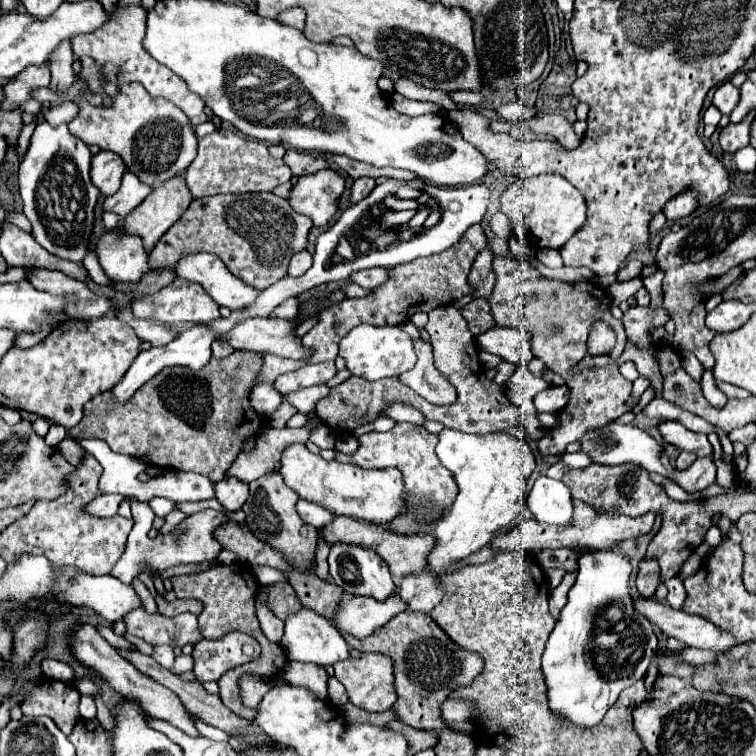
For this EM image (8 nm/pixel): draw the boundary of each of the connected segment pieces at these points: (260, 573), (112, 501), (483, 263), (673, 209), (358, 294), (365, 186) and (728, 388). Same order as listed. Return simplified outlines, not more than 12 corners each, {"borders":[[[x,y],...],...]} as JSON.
{"borders":[[[253,567],[259,585],[289,583],[281,571],[265,567]],[[101,495],[85,507],[95,517],[113,517],[123,495]],[[493,251],[477,255],[469,283],[473,297],[489,297],[495,283]],[[683,191],[665,205],[669,221],[687,217],[697,207],[697,193]],[[355,283],[340,288],[348,298],[361,298],[372,290],[363,289]],[[371,177],[355,179],[351,201],[365,199],[375,187]],[[717,383],[727,397],[747,399],[749,391],[729,383]]]}

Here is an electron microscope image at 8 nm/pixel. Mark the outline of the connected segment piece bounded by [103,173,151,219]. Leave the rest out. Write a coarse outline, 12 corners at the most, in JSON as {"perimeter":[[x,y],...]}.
{"perimeter":[[135,175],[105,197],[103,211],[125,219],[151,193]]}

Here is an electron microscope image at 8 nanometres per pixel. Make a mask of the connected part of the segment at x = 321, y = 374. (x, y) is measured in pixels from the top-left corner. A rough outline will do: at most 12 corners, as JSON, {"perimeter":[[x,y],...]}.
{"perimeter":[[309,363],[279,375],[275,385],[291,391],[327,383],[335,363]]}

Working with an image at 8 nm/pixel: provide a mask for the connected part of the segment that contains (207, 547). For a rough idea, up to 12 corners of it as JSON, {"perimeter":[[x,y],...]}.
{"perimeter":[[130,499],[134,526],[109,573],[131,583],[141,563],[157,571],[215,561],[213,531],[229,521],[205,509],[149,539],[155,514]]}

